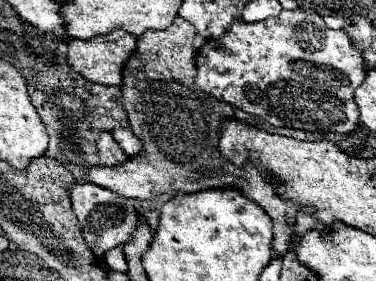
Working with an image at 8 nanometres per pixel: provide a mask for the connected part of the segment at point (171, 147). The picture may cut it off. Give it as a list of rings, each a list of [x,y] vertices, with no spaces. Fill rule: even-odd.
[[[177,18],[167,30],[147,30],[137,38],[137,54],[129,58],[123,72],[121,102],[129,114],[133,134],[145,142],[145,152],[139,158],[131,156],[121,166],[85,168],[87,178],[93,184],[137,200],[149,200],[165,192],[189,194],[209,188],[237,188],[273,218],[273,250],[277,258],[283,258],[291,244],[289,238],[299,208],[291,200],[281,198],[275,188],[263,180],[253,162],[235,166],[217,152],[221,122],[235,118],[235,112],[227,102],[209,96],[195,84],[195,34],[195,26]]]

